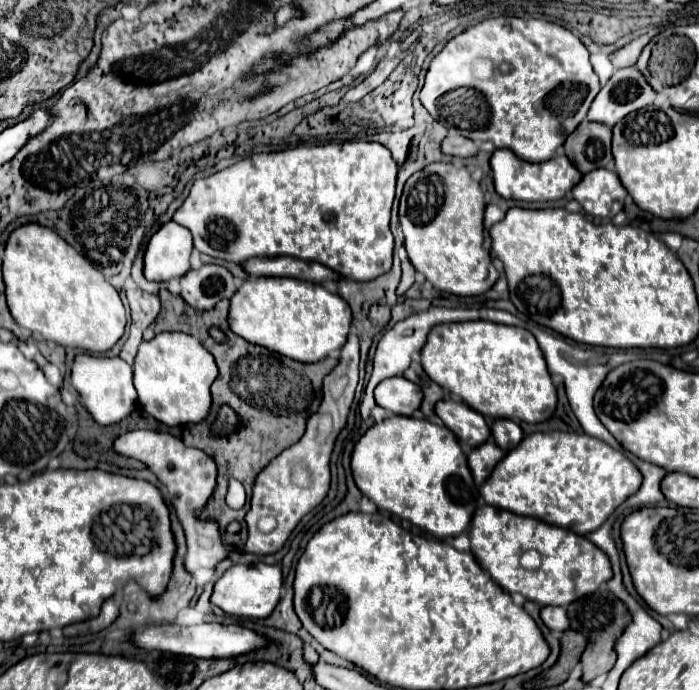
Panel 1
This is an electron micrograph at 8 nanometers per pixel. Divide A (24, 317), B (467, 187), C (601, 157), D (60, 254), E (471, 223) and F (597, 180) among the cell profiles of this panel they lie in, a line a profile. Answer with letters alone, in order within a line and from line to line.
A D
B E
C
F

